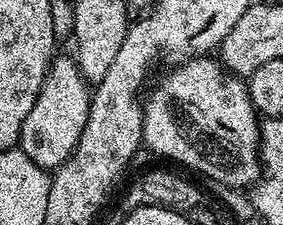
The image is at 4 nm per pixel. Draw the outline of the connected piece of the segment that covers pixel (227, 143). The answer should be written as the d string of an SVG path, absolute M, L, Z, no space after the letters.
M211 56L186 60L172 67L159 85L146 93L143 106L143 144L159 156L176 160L203 176L212 176L219 186L247 190L260 179L259 126L260 121L248 95L246 83L230 75Z

